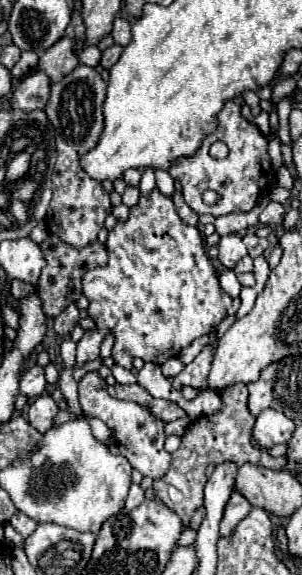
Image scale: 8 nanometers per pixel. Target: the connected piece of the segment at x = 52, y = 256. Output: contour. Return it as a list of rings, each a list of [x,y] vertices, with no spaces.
[[[49,236],[39,246],[43,250],[43,256],[45,256],[47,264],[41,270],[39,284],[37,284],[37,294],[39,294],[39,298],[43,302],[43,312],[53,318],[53,316],[61,314],[71,302],[81,298],[81,276],[87,270],[95,268],[95,266],[105,266],[107,264],[107,250],[99,240],[95,240],[95,242],[91,242],[91,244],[83,246],[83,248],[75,248],[75,246],[65,244],[57,236]]]

